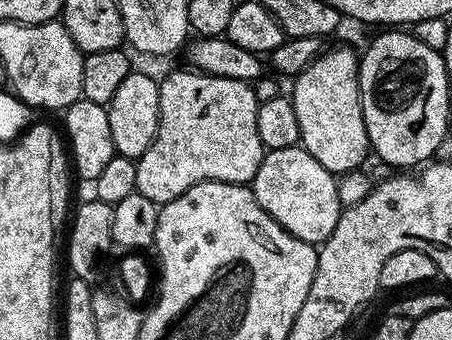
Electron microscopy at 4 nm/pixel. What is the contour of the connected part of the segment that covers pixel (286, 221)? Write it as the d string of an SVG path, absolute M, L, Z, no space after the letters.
M302 146L270 150L264 155L253 181L255 200L286 232L301 242L324 244L344 210L339 200L336 173L325 170Z

